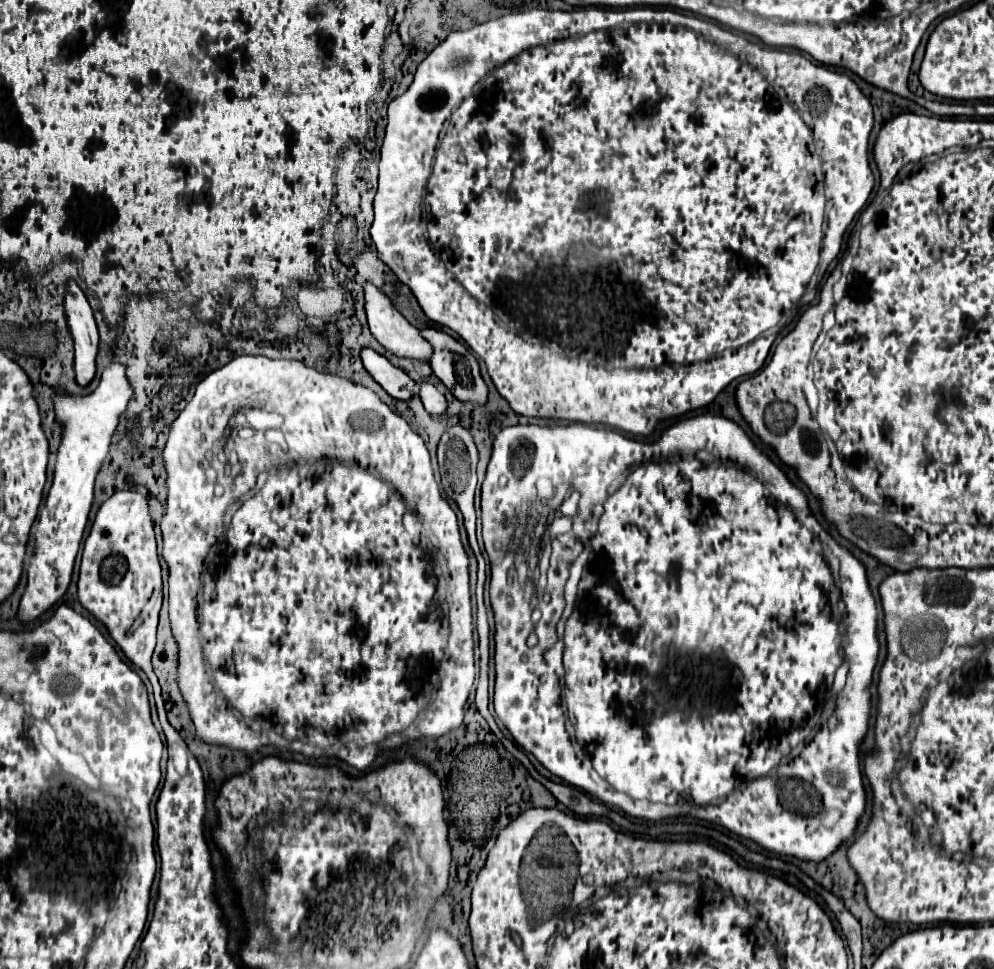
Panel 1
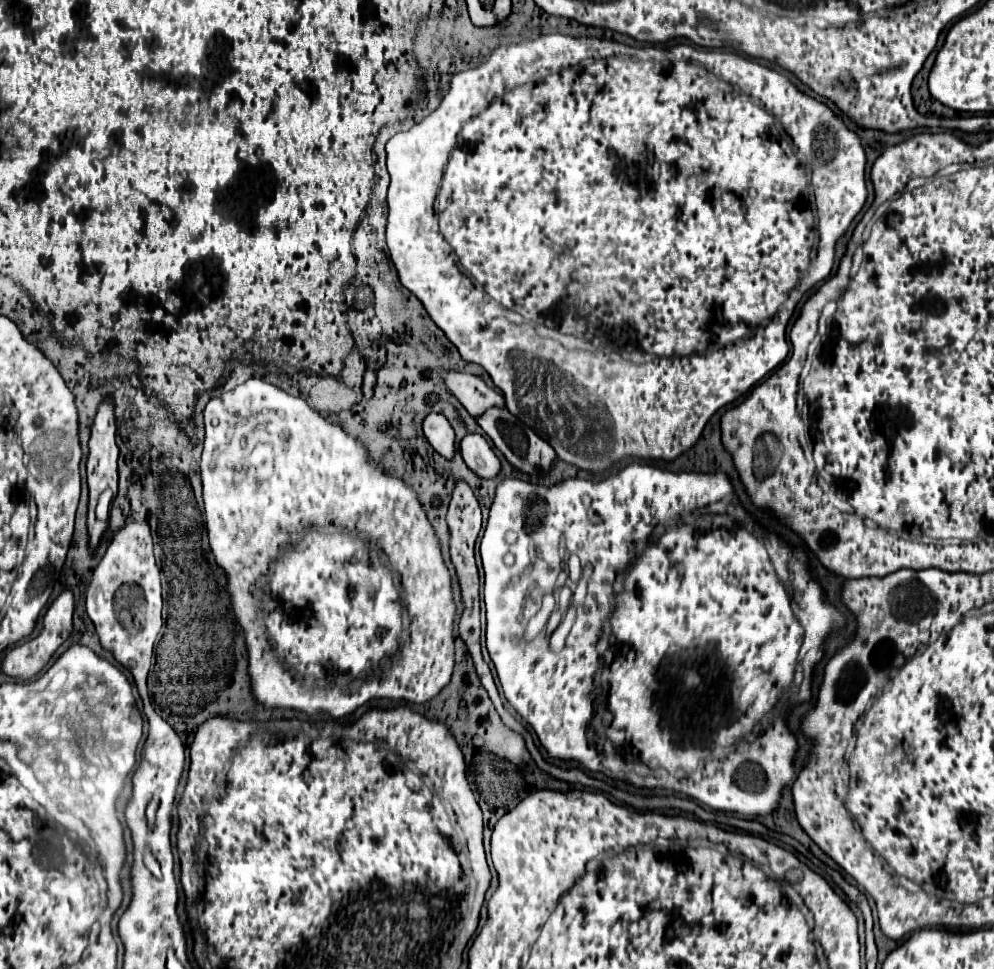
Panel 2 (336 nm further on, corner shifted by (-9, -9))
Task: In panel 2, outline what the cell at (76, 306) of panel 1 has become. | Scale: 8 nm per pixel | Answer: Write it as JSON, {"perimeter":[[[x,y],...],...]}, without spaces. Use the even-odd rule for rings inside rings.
{"perimeter":[[[105,396],[97,408],[97,414],[91,424],[91,440],[89,440],[89,458],[87,458],[87,484],[89,484],[89,516],[87,516],[87,526],[89,526],[89,544],[91,548],[97,548],[101,534],[107,528],[107,522],[101,522],[95,516],[95,506],[99,496],[111,488],[117,492],[117,456],[119,448],[115,444],[115,414],[113,414],[113,396]]]}

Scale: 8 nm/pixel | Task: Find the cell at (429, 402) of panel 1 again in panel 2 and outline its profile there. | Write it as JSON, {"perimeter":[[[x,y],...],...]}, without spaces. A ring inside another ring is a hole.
{"perimeter":[[[467,434],[461,438],[459,452],[465,464],[481,478],[495,478],[499,474],[499,458],[481,434]]]}

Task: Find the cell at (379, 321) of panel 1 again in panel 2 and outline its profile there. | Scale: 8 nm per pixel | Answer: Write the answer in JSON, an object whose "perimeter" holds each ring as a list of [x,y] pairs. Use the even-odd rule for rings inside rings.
{"perimeter":[[[429,370],[431,374],[441,374],[447,390],[457,396],[457,400],[467,408],[471,416],[485,412],[491,406],[503,406],[505,400],[499,392],[489,388],[479,376],[453,372],[453,370]]]}

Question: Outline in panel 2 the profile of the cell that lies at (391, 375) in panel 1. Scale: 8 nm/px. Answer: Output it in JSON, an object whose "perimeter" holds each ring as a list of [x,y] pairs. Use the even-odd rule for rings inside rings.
{"perimeter":[[[427,414],[423,420],[423,432],[429,444],[447,460],[455,454],[455,432],[449,424],[449,420],[441,414]]]}

